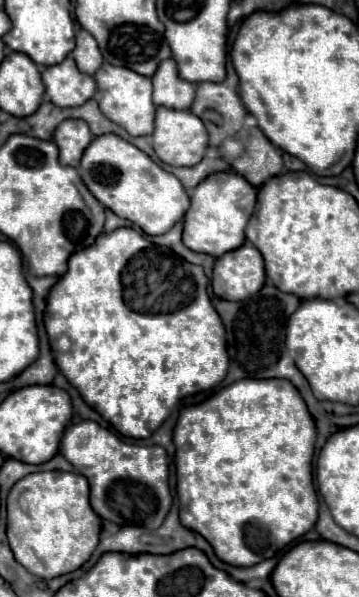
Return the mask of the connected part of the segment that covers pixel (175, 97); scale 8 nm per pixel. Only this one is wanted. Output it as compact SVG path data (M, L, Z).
M165 59L161 67L157 67L153 79L153 103L169 109L189 109L195 99L195 85L185 83L177 75L177 63L173 59Z

